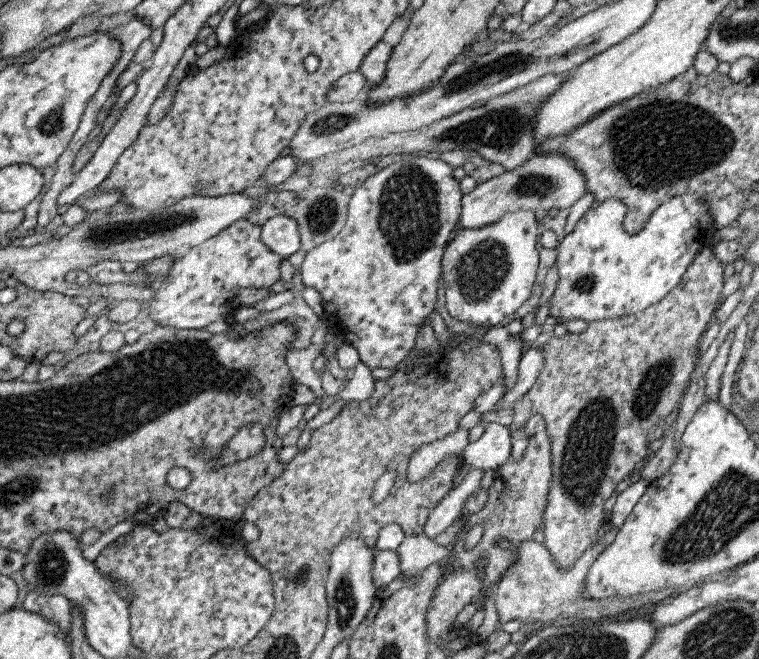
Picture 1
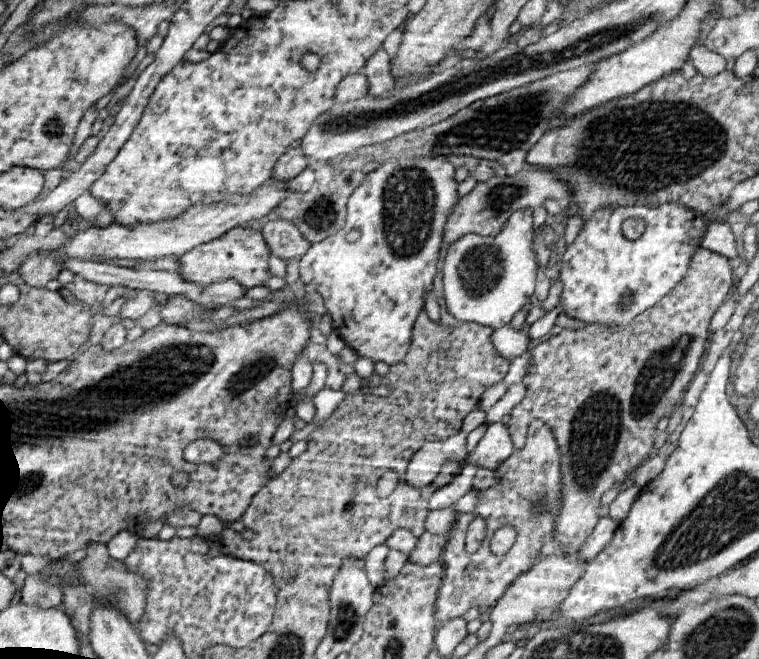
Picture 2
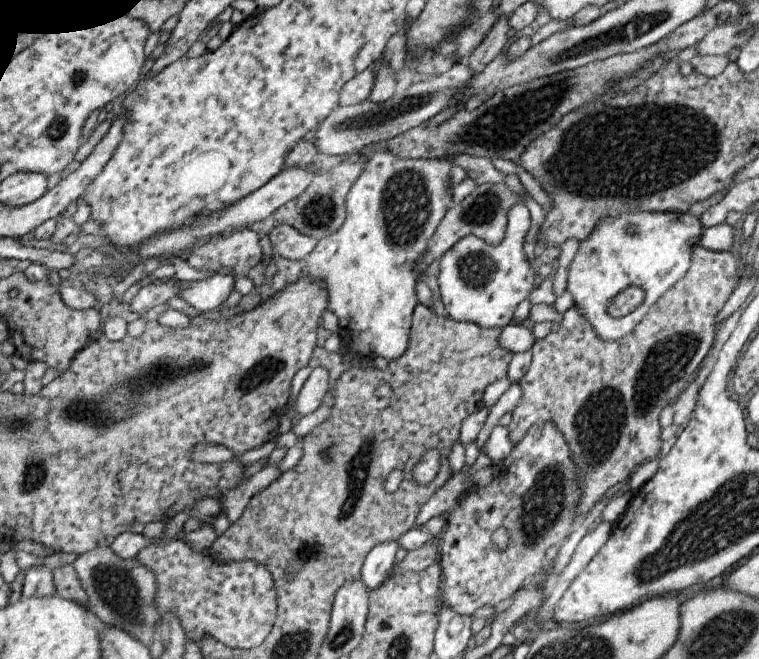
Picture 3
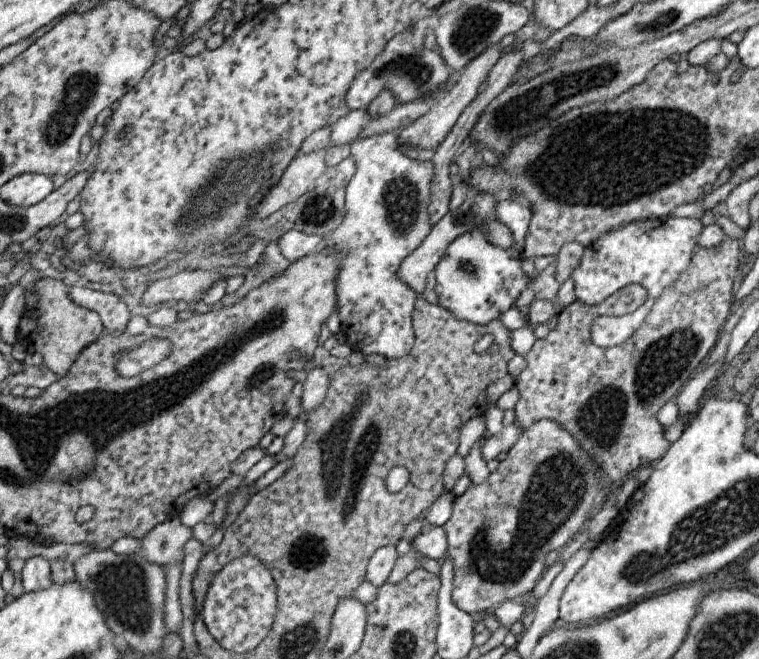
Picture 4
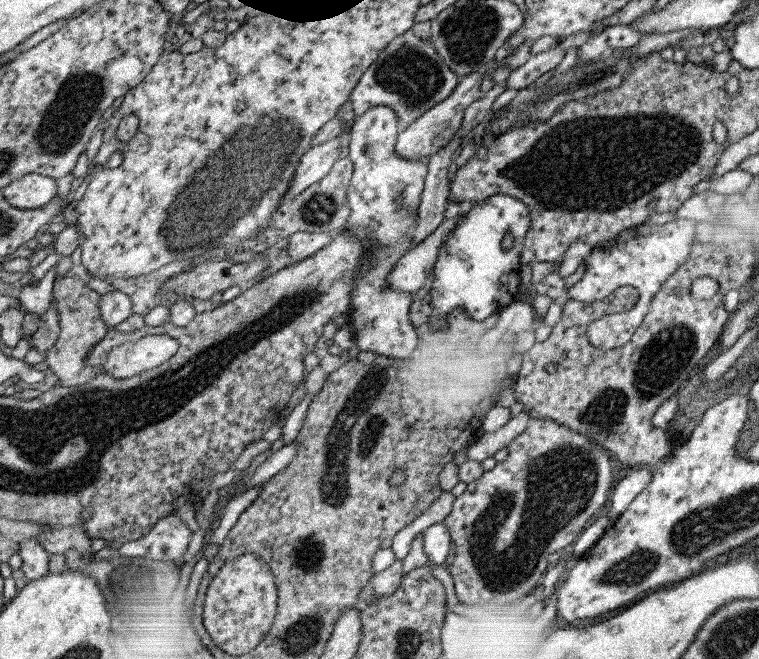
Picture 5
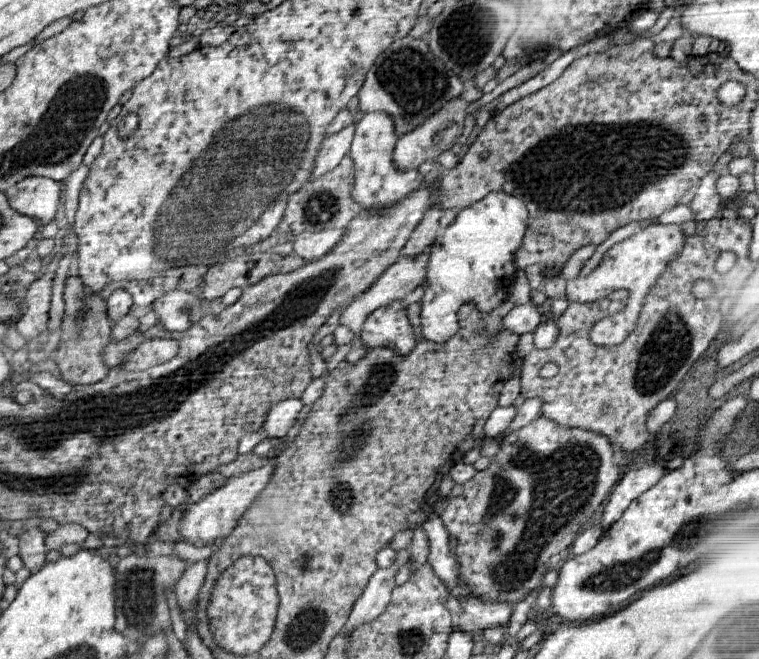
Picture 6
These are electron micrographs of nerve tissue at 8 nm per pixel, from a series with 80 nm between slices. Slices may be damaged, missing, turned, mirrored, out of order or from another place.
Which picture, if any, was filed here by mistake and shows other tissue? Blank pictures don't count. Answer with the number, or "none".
none

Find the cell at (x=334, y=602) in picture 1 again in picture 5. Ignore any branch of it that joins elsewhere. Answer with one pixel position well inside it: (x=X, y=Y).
(x=343, y=644)

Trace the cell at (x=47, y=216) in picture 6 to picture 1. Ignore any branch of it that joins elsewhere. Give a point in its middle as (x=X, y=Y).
(x=20, y=185)

